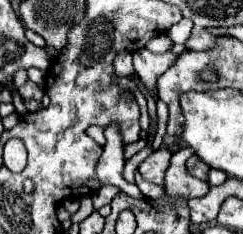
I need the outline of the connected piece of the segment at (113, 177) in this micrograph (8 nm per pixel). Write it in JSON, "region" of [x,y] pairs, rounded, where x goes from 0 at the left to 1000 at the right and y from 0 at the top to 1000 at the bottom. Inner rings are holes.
{"region":[[[449,530],[432,547],[432,590],[440,615],[424,624],[424,658],[416,684],[399,701],[399,744],[407,769],[424,786],[465,786],[481,795],[498,821],[514,821],[523,838],[547,846],[597,846],[580,829],[580,812],[564,795],[539,795],[514,752],[506,752],[506,709],[514,709],[514,675],[506,675],[506,590],[498,590],[498,547],[481,530]]]}

